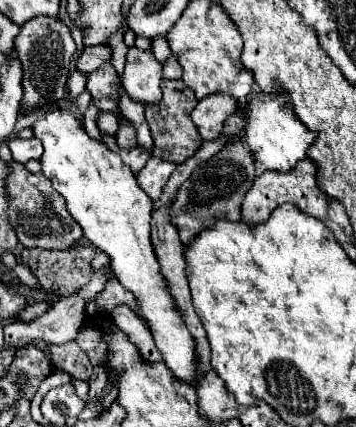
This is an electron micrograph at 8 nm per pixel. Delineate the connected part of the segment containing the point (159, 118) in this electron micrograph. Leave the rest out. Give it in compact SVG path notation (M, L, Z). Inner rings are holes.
M162 79L160 103L146 105L146 121L148 121L152 137L154 137L154 157L164 159L164 161L182 163L198 151L198 147L202 145L202 139L190 119L190 113L196 107L196 103L198 103L198 99L194 97L194 91L190 91L190 87L186 87L182 79L176 79L176 81Z

